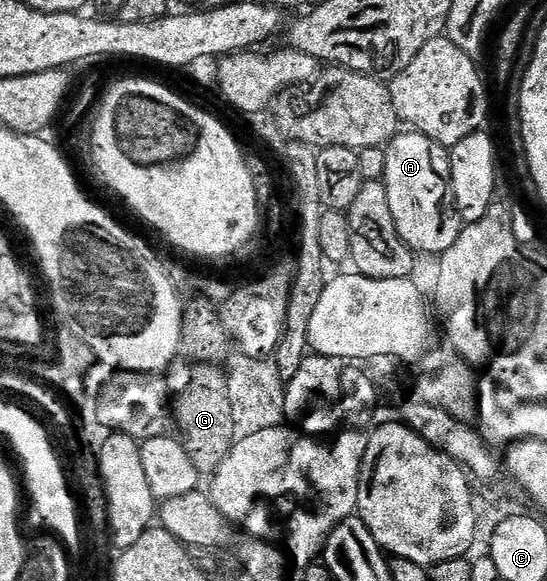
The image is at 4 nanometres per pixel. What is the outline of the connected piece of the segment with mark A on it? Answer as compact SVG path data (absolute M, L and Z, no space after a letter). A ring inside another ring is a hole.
M400 132L396 137L391 138L387 146L383 147L384 152L384 176L383 184L386 188L386 197L390 200L390 212L394 216L394 224L398 228L398 236L402 239L417 255L423 256L423 254L433 254L433 256L439 256L444 253L445 250L450 248L452 239L454 237L453 231L444 230L444 202L446 206L446 199L450 194L450 183L446 177L446 158L437 147L431 142L431 140L425 136L425 134L417 134L415 132Z

